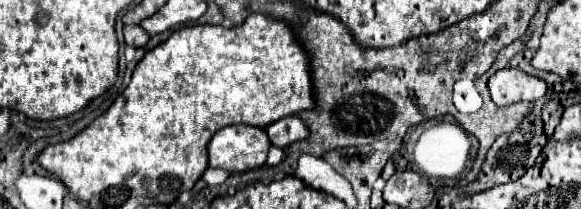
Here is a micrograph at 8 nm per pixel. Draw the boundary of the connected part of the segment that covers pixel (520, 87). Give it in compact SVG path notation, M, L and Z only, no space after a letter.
M502 68L488 80L488 90L498 106L534 102L546 94L546 82L516 68Z

